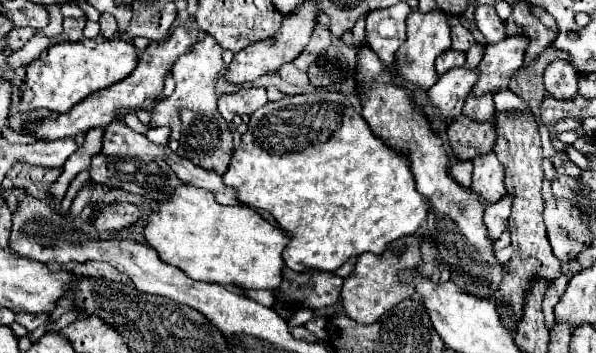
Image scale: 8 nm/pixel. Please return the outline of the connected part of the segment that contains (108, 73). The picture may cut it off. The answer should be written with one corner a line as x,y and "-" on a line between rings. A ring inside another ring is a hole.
79,40
79,42
61,42
49,46
39,58
25,66
25,88
21,92
19,112
47,108
51,112
63,114
69,112
77,102
89,94
103,90
119,80
127,78
137,66
137,52
133,44
123,40

